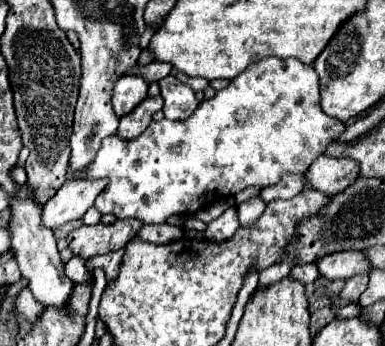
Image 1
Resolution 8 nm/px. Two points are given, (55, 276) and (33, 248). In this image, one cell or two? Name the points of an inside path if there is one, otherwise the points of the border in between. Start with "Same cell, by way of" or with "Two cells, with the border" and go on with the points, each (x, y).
Same cell, by way of (52, 275)

